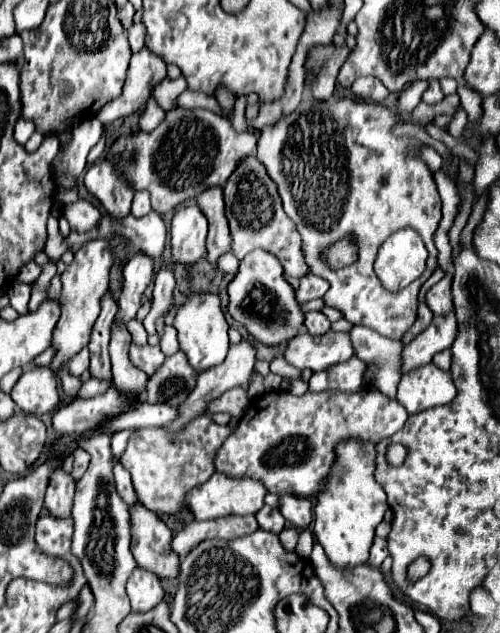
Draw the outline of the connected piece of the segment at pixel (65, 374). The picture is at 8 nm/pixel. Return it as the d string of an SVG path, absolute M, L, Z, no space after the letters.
M62 364L62 368L58 370L58 378L60 378L60 386L62 392L70 398L78 398L78 390L82 386L82 380L78 376L72 376L68 370L68 364Z

